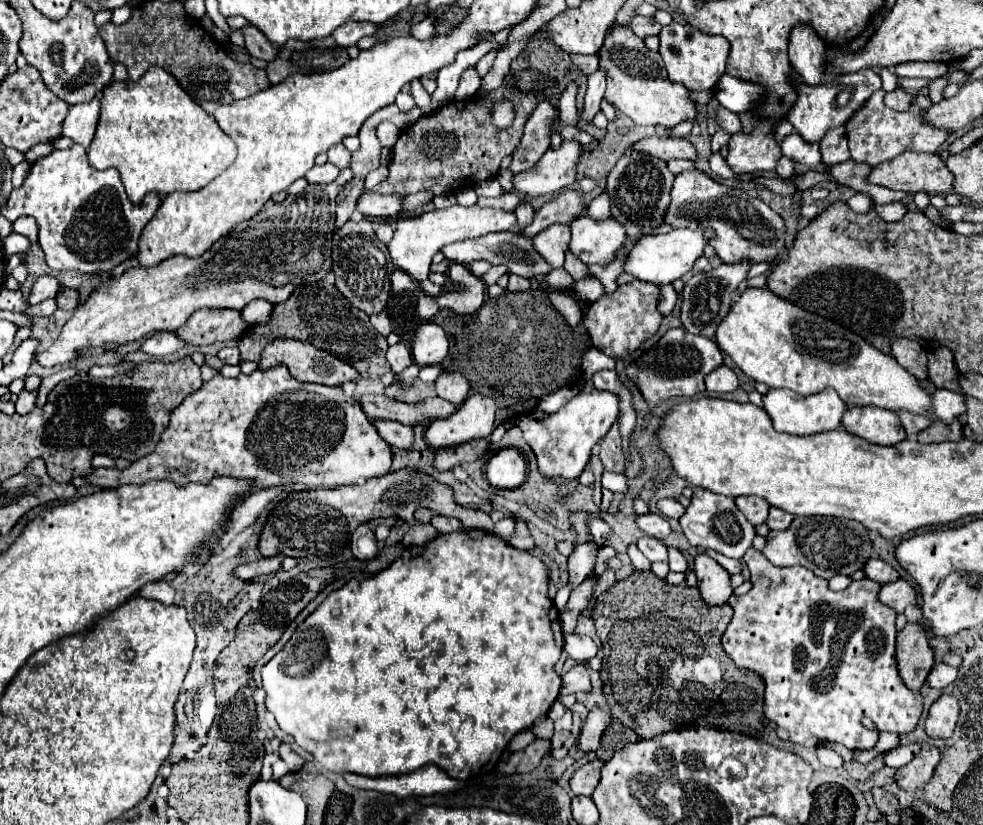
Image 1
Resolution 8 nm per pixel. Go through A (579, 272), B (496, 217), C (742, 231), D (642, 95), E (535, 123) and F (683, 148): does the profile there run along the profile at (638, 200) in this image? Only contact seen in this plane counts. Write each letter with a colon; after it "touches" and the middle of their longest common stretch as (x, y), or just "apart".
A: apart
B: apart
C: touches (670, 199)
D: apart
E: apart
F: touches (650, 155)

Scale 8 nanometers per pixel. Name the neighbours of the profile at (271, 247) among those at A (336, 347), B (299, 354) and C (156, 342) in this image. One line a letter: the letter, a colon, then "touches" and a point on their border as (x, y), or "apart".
A: touches (296, 287)
B: apart
C: touches (160, 331)

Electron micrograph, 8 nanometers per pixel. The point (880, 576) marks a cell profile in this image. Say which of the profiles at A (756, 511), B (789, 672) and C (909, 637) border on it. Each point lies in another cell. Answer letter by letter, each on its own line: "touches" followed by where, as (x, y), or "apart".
A: apart
B: touches (873, 581)
C: apart

